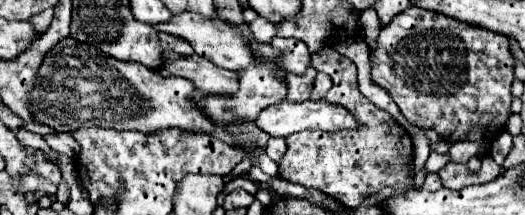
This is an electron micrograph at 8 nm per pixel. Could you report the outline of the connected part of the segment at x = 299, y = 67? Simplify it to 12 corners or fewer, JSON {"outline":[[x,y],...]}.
{"outline":[[273,38],[281,50],[277,64],[293,74],[309,66],[309,50],[301,40]]}

